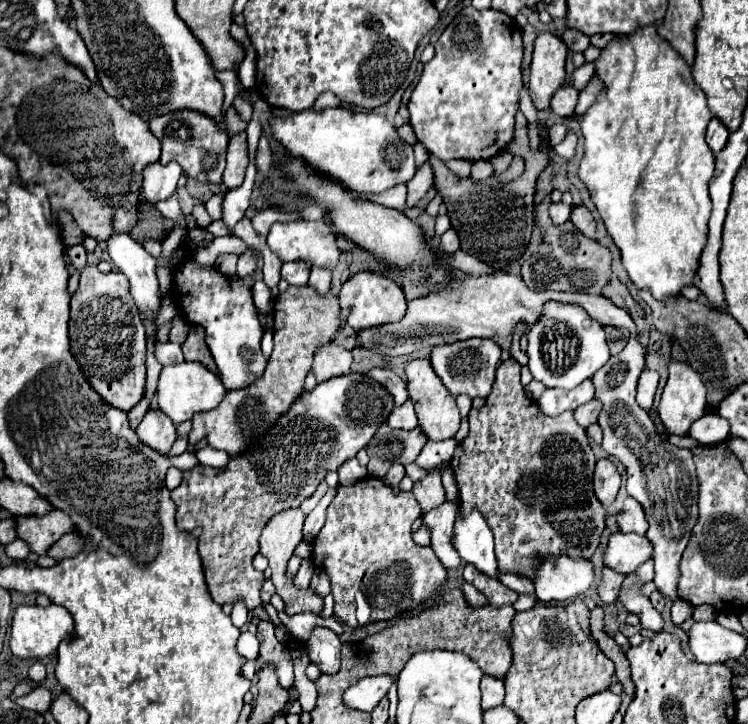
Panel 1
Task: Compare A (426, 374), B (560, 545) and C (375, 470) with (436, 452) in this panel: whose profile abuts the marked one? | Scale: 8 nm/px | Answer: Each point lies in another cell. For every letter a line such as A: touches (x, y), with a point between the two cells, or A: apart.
A: touches (439, 440)
B: touches (453, 452)
C: touches (421, 450)

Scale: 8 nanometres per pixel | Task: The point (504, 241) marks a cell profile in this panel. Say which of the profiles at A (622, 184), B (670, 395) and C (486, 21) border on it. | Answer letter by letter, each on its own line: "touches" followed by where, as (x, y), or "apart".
A: apart
B: apart
C: touches (438, 157)

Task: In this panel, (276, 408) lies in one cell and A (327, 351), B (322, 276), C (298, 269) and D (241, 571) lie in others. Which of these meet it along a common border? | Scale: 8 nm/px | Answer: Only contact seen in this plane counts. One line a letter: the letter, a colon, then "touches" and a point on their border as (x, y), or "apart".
A: touches (315, 351)
B: touches (317, 289)
C: touches (299, 285)
D: touches (271, 425)

